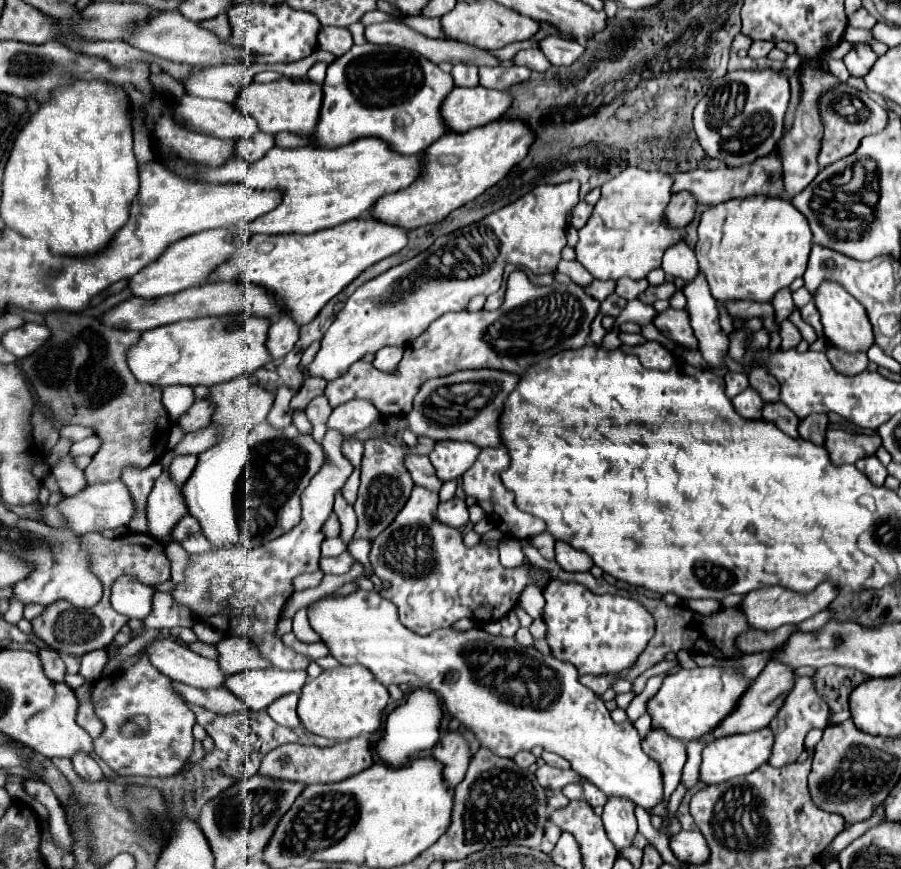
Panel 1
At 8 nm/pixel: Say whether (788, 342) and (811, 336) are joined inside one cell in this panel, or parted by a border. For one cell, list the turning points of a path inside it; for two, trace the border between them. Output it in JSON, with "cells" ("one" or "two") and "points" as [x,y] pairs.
{"cells":"two","points":[[787,320],[791,321],[791,323],[793,323],[793,325],[795,325],[795,327],[799,329],[803,339]]}

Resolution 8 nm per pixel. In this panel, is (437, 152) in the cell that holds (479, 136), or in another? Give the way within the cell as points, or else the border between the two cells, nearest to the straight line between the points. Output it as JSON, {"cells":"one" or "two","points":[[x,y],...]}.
{"cells":"one","points":[[448,149]]}

